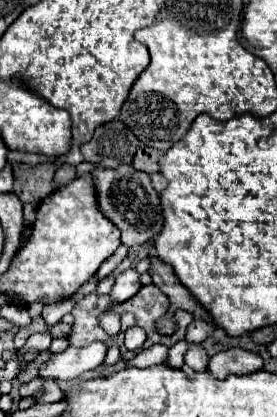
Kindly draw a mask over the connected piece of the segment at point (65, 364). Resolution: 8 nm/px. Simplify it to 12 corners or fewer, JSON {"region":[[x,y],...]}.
{"region":[[107,346],[67,348],[39,376],[73,380],[105,362]]}

